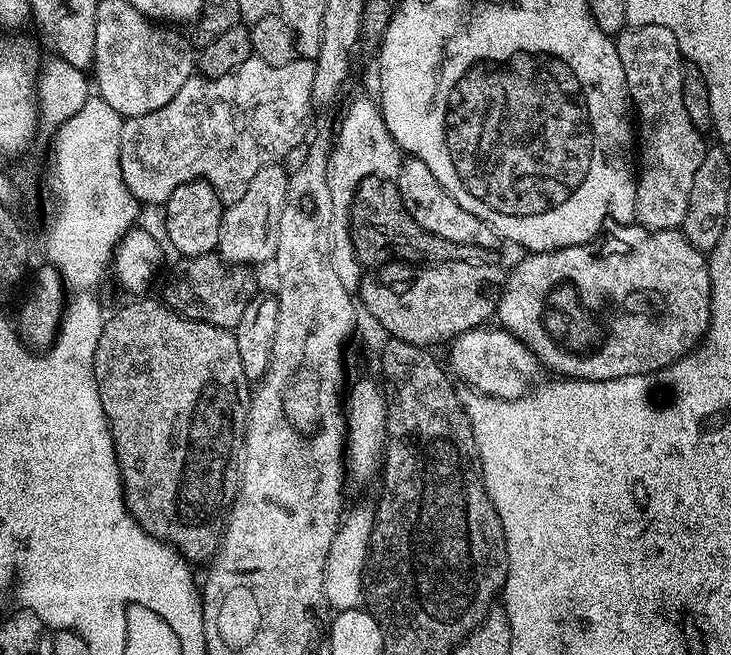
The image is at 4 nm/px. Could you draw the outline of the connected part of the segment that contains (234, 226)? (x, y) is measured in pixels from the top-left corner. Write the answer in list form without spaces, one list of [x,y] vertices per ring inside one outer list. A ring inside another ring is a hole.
[[[281,163],[267,164],[254,174],[238,202],[229,205],[219,223],[217,253],[232,264],[257,266],[275,257],[278,244],[279,219],[286,202],[288,172]]]

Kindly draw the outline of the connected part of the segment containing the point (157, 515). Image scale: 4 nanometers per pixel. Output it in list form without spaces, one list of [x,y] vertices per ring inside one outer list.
[[[132,298],[116,313],[105,319],[99,328],[100,337],[94,350],[92,369],[98,386],[98,398],[102,398],[102,410],[108,419],[112,441],[116,447],[116,457],[120,463],[120,479],[124,485],[124,504],[130,515],[142,526],[144,532],[157,536],[164,543],[172,545],[185,560],[196,562],[199,556],[211,557],[220,546],[220,536],[224,532],[226,513],[236,495],[240,482],[240,461],[244,447],[244,427],[248,425],[248,402],[250,382],[246,370],[242,370],[242,354],[238,354],[236,333],[230,328],[219,328],[204,320],[191,320],[187,314],[175,312],[167,304],[148,298]]]

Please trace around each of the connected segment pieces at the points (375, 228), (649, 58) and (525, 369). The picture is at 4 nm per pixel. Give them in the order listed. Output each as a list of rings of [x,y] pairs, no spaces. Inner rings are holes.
[[[380,176],[362,178],[362,182],[354,194],[350,227],[352,241],[356,247],[356,257],[364,266],[379,266],[389,262],[431,262],[433,265],[437,265],[447,260],[490,264],[494,260],[493,249],[446,242],[434,234],[422,230],[422,226],[418,226],[418,222],[414,222],[414,218],[410,218],[410,214],[398,194],[396,182],[384,180]]]
[[[666,26],[625,27],[615,37],[618,58],[622,58],[622,70],[626,73],[628,98],[638,121],[638,175],[636,178],[636,220],[640,227],[652,231],[679,229],[686,218],[686,206],[690,206],[690,189],[694,186],[694,173],[702,166],[702,158],[706,151],[705,137],[690,122],[690,114],[686,114],[686,102],[682,102],[682,86],[684,85],[684,69],[686,61],[680,52],[678,38]]]
[[[493,326],[475,328],[469,332],[463,332],[461,336],[457,336],[451,341],[450,348],[452,353],[449,354],[447,363],[452,363],[451,371],[461,376],[468,383],[469,389],[475,390],[482,396],[497,396],[499,400],[517,400],[519,396],[523,396],[526,391],[524,385],[524,376],[528,376],[532,372],[532,367],[537,367],[538,360],[533,356],[528,347],[525,346],[518,337],[513,336],[511,332],[503,327]]]

